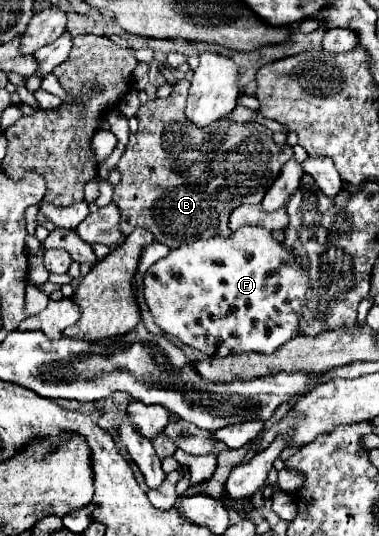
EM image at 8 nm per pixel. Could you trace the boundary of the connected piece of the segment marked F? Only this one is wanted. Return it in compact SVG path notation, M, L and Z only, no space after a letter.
M241 226L237 232L233 232L229 238L199 238L191 244L179 246L177 250L171 250L165 258L161 258L159 262L155 262L147 274L145 274L145 282L143 282L143 294L145 294L145 302L153 314L155 324L171 336L177 336L183 344L201 350L207 356L229 356L229 354L239 354L239 352L261 352L261 354L269 354L273 350L277 350L281 344L289 342L295 334L297 334L297 324L299 324L299 310L305 304L305 292L307 292L307 272L295 262L295 258L287 252L287 248L281 242L275 242L271 232L265 228L257 228L257 226Z

